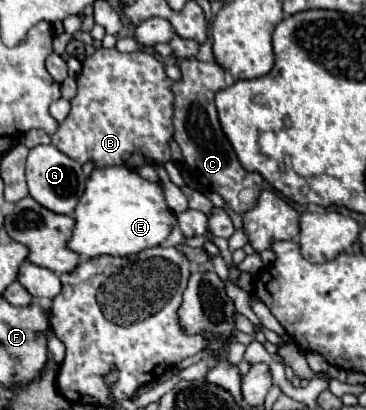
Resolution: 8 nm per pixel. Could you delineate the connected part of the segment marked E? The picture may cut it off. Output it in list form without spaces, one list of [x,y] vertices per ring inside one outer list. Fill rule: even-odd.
[[[109,166],[109,168],[99,168],[93,170],[91,178],[87,180],[87,188],[83,198],[79,198],[79,204],[73,212],[75,216],[75,230],[73,230],[73,238],[69,242],[69,248],[81,256],[131,256],[137,254],[145,248],[153,248],[159,246],[161,242],[165,242],[165,238],[171,234],[171,228],[177,224],[175,214],[169,210],[165,198],[163,198],[163,188],[157,182],[149,182],[145,178],[141,178],[137,172],[125,168],[125,166]]]

